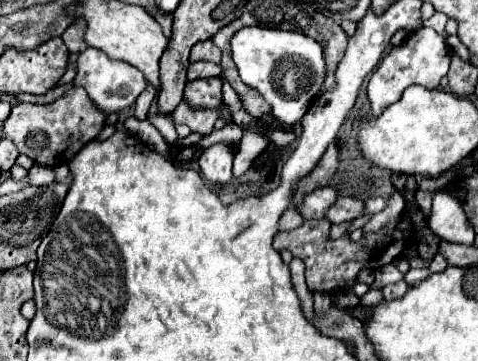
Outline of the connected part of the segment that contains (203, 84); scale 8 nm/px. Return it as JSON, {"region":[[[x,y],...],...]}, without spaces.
{"region":[[[221,77],[187,81],[185,93],[183,93],[183,101],[189,103],[193,109],[217,111],[221,119],[231,123],[233,115],[229,113],[229,105],[225,105],[223,99],[221,99],[221,87],[223,87],[223,79]]]}

